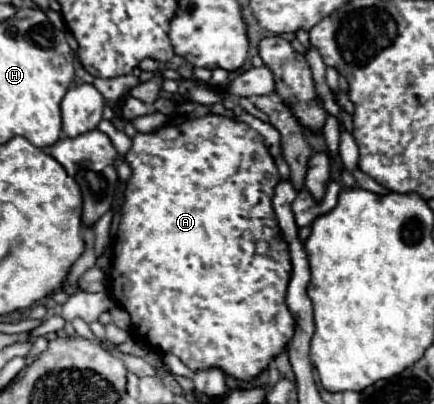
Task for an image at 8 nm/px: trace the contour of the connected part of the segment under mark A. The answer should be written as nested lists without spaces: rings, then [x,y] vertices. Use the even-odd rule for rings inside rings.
[[[206,114],[202,118],[186,120],[176,126],[164,126],[156,132],[148,132],[148,134],[138,132],[132,138],[132,148],[128,150],[128,154],[124,158],[130,166],[134,164],[132,166],[134,178],[130,176],[128,186],[126,186],[122,220],[118,226],[114,248],[112,248],[112,264],[114,266],[110,272],[108,288],[110,288],[112,298],[130,314],[134,334],[140,336],[142,340],[146,340],[152,348],[156,348],[160,352],[176,354],[190,370],[204,370],[204,368],[218,366],[226,374],[236,376],[240,380],[250,380],[250,378],[258,376],[262,370],[268,368],[268,362],[276,354],[284,352],[286,344],[290,342],[290,338],[294,334],[294,318],[286,306],[286,288],[288,288],[292,266],[290,266],[288,248],[280,236],[280,228],[278,228],[276,214],[272,208],[272,196],[274,196],[276,184],[280,182],[280,174],[274,164],[274,158],[270,156],[270,152],[264,146],[264,138],[244,122],[224,118],[218,114]],[[256,240],[272,240],[272,252],[264,254],[264,256],[258,254]]]

